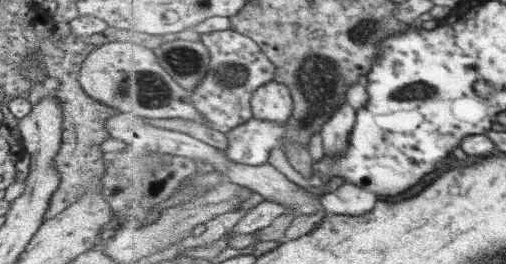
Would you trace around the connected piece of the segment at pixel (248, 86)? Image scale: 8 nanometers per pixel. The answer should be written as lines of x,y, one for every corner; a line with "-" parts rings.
223,30
215,31
201,35
201,40
205,42
205,45
212,51
213,61
211,64
211,75
201,83
199,89
195,91
196,106
200,115
203,115
206,119
206,123
209,123
211,127
219,130
225,135
229,135
233,132
233,129
239,128
246,121
252,120
256,117
253,107
253,98
258,89
264,87
265,84
272,82
275,79
275,75
278,75
278,65
275,65
261,49
261,45
256,43
248,37
239,33
236,30

